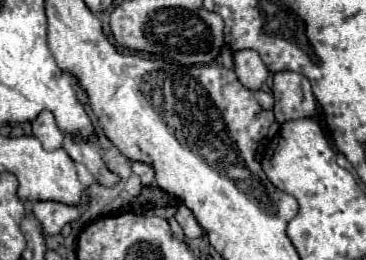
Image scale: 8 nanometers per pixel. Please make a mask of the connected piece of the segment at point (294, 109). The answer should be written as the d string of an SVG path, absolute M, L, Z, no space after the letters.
M293 71L275 73L273 97L275 97L273 111L275 111L277 123L311 117L317 107L317 101L307 77Z

